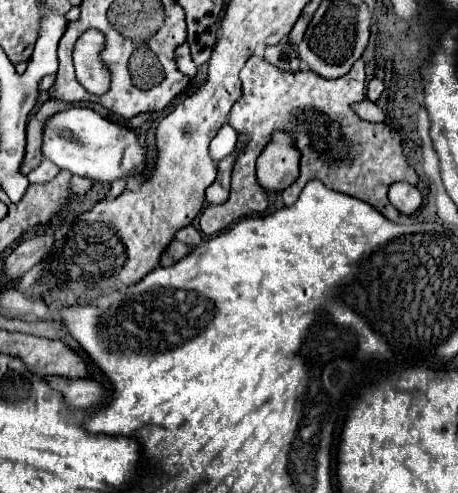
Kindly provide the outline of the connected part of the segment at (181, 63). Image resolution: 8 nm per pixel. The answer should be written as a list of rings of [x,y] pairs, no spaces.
[[[188,42],[176,50],[176,64],[178,64],[178,70],[184,72],[184,74],[190,76],[190,78],[198,72],[198,66],[192,62],[192,56],[190,56],[190,46],[188,46]]]

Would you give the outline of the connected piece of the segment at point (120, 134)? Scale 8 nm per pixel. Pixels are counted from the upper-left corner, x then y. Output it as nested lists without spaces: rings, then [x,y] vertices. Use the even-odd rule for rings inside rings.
[[[70,108],[52,116],[44,124],[44,158],[52,160],[64,170],[76,176],[88,178],[100,184],[112,184],[114,180],[136,176],[146,166],[146,144],[142,144],[136,132],[128,126],[110,122],[90,108]],[[134,146],[134,168],[120,168],[126,150]]]

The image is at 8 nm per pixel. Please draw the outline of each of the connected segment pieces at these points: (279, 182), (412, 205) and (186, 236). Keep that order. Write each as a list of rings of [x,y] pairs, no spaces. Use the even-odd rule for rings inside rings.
[[[282,132],[272,136],[272,142],[264,148],[256,162],[256,178],[258,184],[266,192],[282,192],[298,176],[298,160],[300,152],[296,152],[292,140]]]
[[[396,182],[390,186],[388,198],[392,202],[392,206],[398,208],[400,214],[414,214],[420,204],[422,204],[422,194],[416,186],[408,184],[408,182]]]
[[[186,226],[186,228],[182,228],[182,230],[176,232],[176,240],[184,242],[184,244],[188,244],[192,248],[196,248],[196,246],[200,246],[202,236],[200,236],[200,232],[194,226]]]

